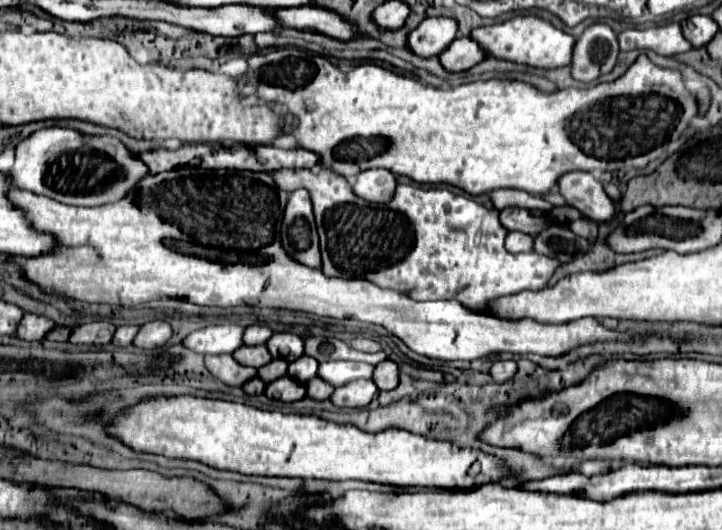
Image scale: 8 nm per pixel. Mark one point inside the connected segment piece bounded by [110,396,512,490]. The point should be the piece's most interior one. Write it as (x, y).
(226, 435)

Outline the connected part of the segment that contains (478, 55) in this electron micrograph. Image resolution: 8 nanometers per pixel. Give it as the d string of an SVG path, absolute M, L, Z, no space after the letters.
M468 36L456 38L442 54L440 54L440 62L446 70L450 72L464 72L470 70L472 66L476 66L478 62L482 62L486 58L484 48L474 42Z

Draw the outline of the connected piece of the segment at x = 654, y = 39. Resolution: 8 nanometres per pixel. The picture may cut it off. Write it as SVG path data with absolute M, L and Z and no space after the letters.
M670 22L666 26L648 28L648 30L630 28L618 34L618 42L620 42L620 50L650 48L660 56L676 56L692 50L692 44L684 38L678 22Z

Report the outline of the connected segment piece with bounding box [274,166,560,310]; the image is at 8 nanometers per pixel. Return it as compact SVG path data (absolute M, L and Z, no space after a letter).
M318 166L314 170L280 170L274 172L274 180L288 192L296 188L308 188L314 204L316 228L320 234L322 272L326 276L364 276L382 288L396 288L408 296L414 296L414 300L456 298L470 308L488 310L488 304L502 296L510 296L522 290L546 288L548 280L560 266L558 260L536 254L534 250L510 254L504 248L504 238L508 232L498 220L498 210L486 208L446 188L424 190L412 184L398 184L390 202L372 204L358 198L352 192L350 182L326 166Z

